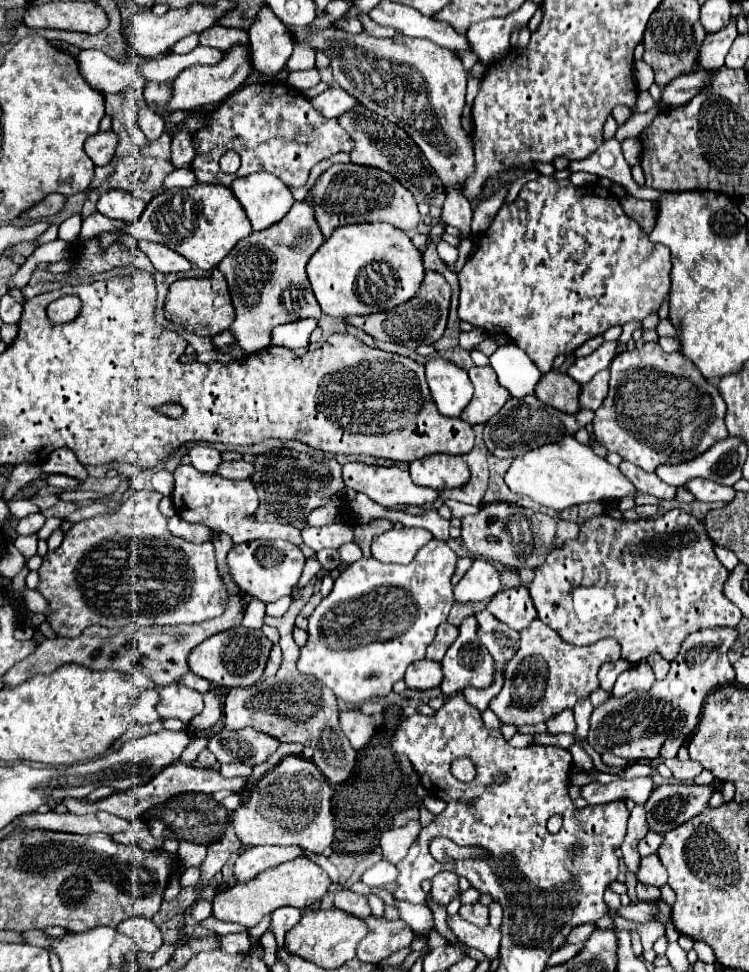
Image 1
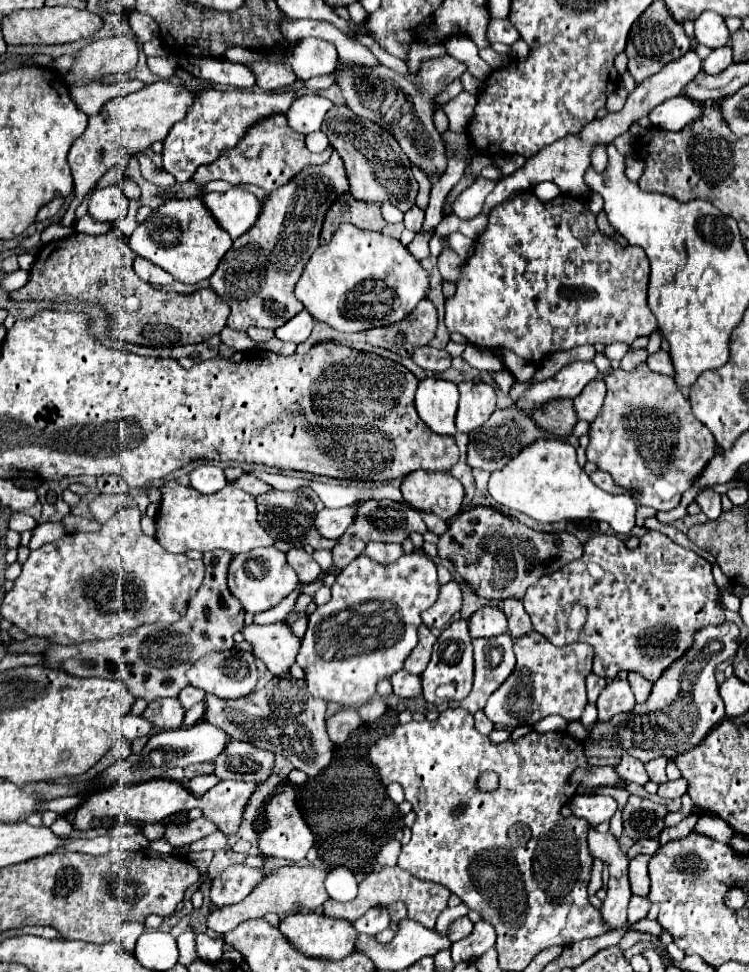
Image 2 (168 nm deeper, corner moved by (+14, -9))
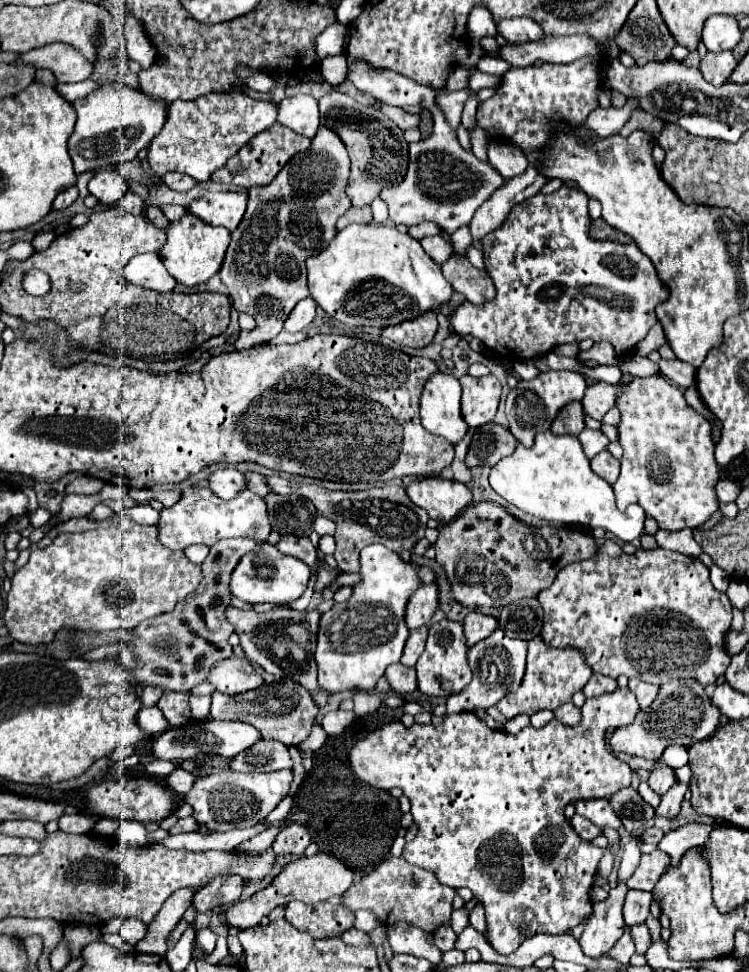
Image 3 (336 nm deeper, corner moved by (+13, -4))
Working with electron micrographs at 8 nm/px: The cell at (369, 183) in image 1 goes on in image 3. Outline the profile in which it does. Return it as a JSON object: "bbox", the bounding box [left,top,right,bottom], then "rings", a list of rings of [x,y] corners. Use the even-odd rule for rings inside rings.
{"bbox":[336,206,372,230],"rings":[[[370,206],[346,210],[346,214],[342,214],[342,218],[338,220],[336,228],[342,230],[342,228],[346,228],[348,224],[354,224],[354,222],[356,222],[356,224],[370,224],[370,222],[372,222],[372,210],[370,210]]]}

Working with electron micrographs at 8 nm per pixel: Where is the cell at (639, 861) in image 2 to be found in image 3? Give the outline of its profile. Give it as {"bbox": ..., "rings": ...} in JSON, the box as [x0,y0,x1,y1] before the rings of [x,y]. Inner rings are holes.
{"bbox":[626,848,670,892],"rings":[[[658,848],[650,854],[642,854],[642,860],[640,860],[636,872],[626,882],[628,888],[652,892],[654,884],[658,882],[660,874],[666,870],[668,864],[670,864],[670,856]]]}

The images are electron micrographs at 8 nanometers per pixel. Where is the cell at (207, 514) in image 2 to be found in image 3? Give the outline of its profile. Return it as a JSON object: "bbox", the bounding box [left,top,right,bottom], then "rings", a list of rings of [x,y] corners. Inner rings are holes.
{"bbox":[156,486,272,550],"rings":[[[192,486],[182,490],[182,498],[160,512],[160,520],[156,522],[158,528],[158,540],[162,546],[170,550],[186,550],[192,544],[206,544],[214,546],[222,538],[254,538],[256,542],[268,540],[272,526],[268,520],[266,504],[264,500],[254,494],[252,490],[242,490],[238,498],[232,498],[230,502],[218,498],[210,488]]]}

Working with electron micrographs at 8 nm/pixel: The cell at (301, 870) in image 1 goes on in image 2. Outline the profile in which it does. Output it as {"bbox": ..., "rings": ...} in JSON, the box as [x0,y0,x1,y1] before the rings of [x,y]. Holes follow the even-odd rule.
{"bbox":[207,865,327,933],"rings":[[[287,865],[281,869],[271,871],[269,877],[265,877],[241,903],[237,905],[229,905],[229,907],[221,907],[211,911],[211,915],[207,917],[207,927],[217,931],[217,933],[229,933],[233,931],[239,923],[247,921],[247,919],[257,919],[263,917],[265,913],[277,913],[277,915],[287,915],[287,913],[307,913],[307,911],[315,911],[319,909],[327,899],[327,891],[325,891],[325,881],[327,871],[319,869],[319,867],[297,867],[297,865]]]}

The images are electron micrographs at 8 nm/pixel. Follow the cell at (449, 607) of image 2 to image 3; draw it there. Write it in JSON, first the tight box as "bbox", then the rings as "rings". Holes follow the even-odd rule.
{"bbox":[406,582,440,628],"rings":[[[432,582],[428,586],[420,586],[408,606],[406,606],[406,624],[408,628],[420,628],[420,626],[428,626],[432,616],[436,614],[440,606],[440,598],[438,598],[438,584]]]}

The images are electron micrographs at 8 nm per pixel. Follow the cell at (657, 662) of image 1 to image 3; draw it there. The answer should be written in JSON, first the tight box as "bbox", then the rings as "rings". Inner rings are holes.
{"bbox":[628,678,658,708],"rings":[[[632,678],[632,680],[628,682],[628,688],[634,692],[634,696],[636,696],[640,708],[650,706],[652,700],[656,698],[656,694],[658,694],[658,688],[656,688],[654,684],[648,684],[648,682],[638,680],[638,678]]]}

